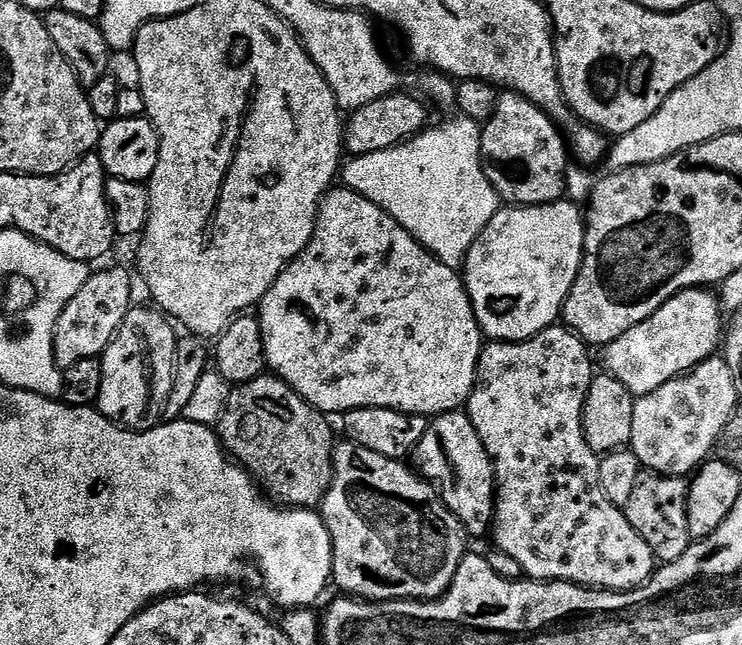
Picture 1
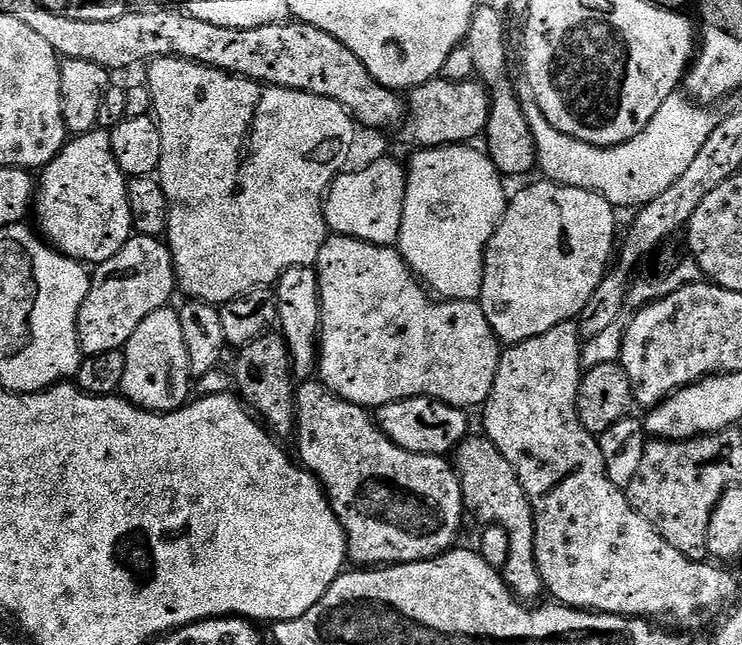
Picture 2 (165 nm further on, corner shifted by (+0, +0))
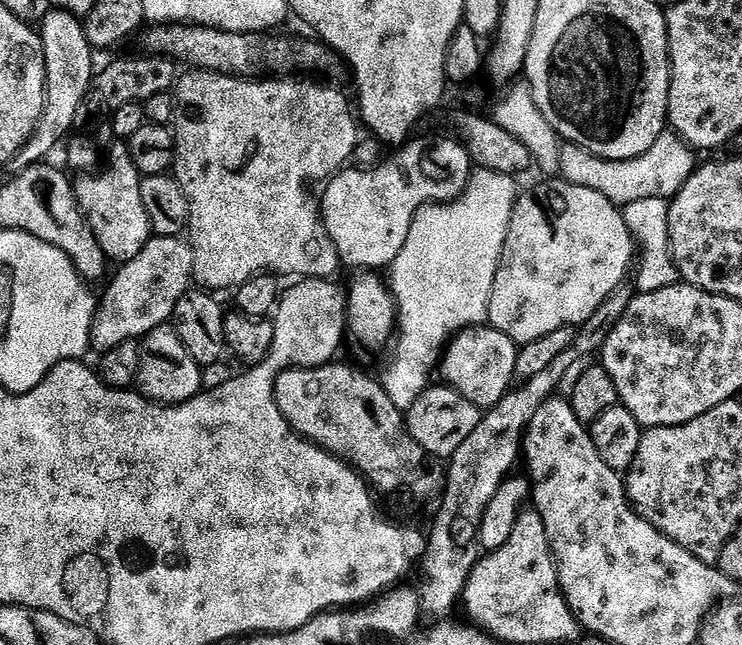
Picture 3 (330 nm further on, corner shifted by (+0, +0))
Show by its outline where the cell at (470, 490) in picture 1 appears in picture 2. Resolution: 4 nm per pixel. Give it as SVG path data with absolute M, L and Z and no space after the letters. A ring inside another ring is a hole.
M469 435L455 449L454 467L460 477L460 489L464 495L464 506L469 513L481 512L488 522L495 522L506 530L510 538L510 558L502 569L504 581L521 601L532 602L539 592L545 591L536 570L534 558L534 514L526 490L522 490L516 467L483 435Z

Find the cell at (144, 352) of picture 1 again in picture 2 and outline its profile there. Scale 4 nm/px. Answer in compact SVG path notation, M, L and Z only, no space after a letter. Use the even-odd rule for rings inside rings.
M169 306L154 310L122 349L126 358L126 370L122 373L120 392L123 399L145 412L177 412L189 403L188 391L193 391L194 377L190 370L190 358L186 354L186 338L182 338L182 322L179 311Z

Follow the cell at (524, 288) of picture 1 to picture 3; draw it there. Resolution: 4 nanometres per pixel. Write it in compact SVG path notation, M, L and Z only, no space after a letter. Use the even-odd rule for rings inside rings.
M548 178L542 183L545 184L540 184L537 188L530 189L529 192L521 191L517 195L516 205L510 218L510 230L506 234L504 253L500 259L498 274L494 278L494 290L490 294L490 306L488 307L487 323L491 327L498 329L502 334L506 334L517 346L534 342L546 334L554 334L554 330L559 328L572 328L573 326L583 325L607 299L621 291L622 286L620 286L620 283L623 282L628 267L631 266L632 268L634 264L633 235L627 228L626 222L623 221L623 214L617 205L592 189L569 184L561 178Z

